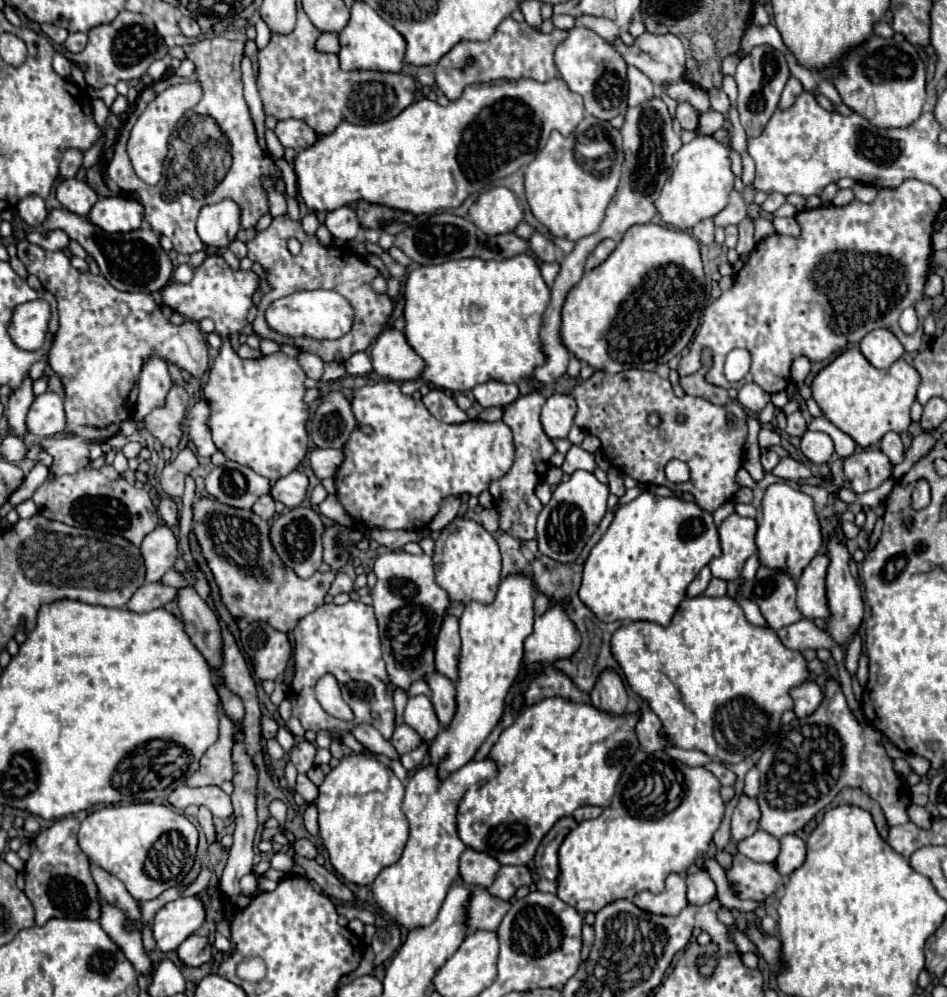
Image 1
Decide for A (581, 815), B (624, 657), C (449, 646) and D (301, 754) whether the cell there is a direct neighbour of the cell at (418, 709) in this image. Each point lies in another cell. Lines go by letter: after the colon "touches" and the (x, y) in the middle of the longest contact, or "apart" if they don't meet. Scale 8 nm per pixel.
A: apart
B: apart
C: apart
D: apart

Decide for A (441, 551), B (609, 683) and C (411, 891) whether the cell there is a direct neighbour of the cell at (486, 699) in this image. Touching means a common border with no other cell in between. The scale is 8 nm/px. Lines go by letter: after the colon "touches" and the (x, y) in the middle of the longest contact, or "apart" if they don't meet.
A: touches (487, 602)
B: apart
C: touches (450, 772)

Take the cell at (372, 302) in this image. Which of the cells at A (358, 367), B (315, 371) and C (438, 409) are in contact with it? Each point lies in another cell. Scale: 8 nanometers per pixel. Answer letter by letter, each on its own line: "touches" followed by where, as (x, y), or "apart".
A: touches (355, 352)
B: touches (315, 354)
C: apart

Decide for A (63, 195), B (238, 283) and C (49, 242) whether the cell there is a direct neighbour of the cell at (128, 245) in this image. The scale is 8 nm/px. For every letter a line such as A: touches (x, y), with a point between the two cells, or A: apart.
A: touches (73, 212)
B: touches (166, 285)
C: touches (58, 229)

